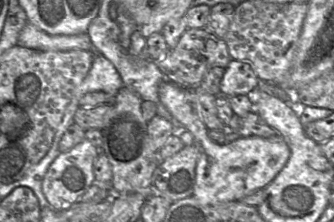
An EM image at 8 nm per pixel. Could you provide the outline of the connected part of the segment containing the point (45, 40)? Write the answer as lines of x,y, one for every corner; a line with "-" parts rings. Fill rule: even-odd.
30,22
20,32
18,45
40,51
93,50
88,33
53,36

